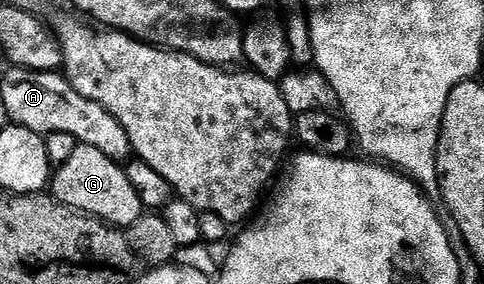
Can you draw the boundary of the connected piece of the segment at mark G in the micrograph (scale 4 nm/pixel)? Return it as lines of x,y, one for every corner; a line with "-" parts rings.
78,145
72,157
60,167
54,168
49,191
58,203
64,203
74,211
81,211
92,219
101,219
116,228
125,229
145,214
137,190
129,183
126,170
116,160
105,157
101,149

